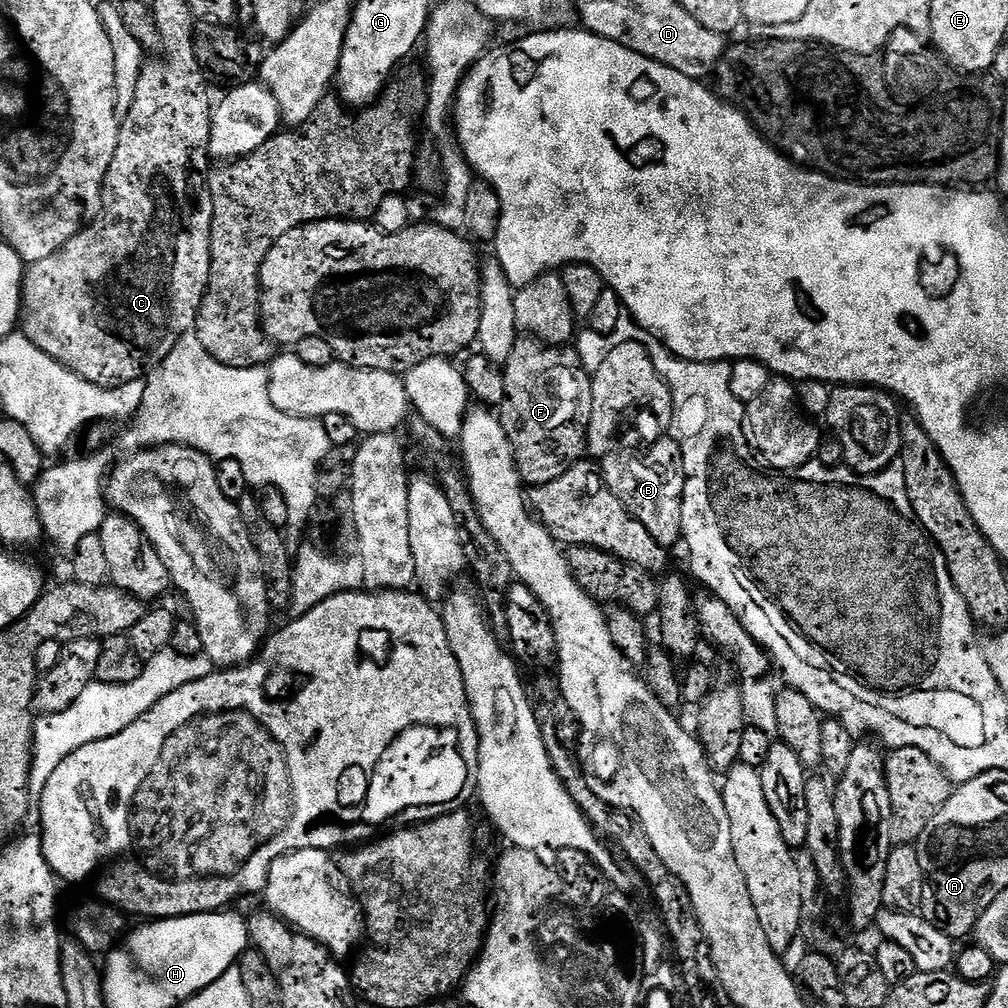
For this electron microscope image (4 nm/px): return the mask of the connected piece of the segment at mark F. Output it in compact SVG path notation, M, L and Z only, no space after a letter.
M531 338L517 339L514 350L510 350L510 358L502 366L502 371L504 401L500 403L498 419L512 447L516 469L525 485L546 486L554 482L554 478L562 478L562 474L566 474L566 470L570 470L575 464L581 463L585 455L590 414L594 406L592 377L580 365L575 351L564 346L542 344Z

